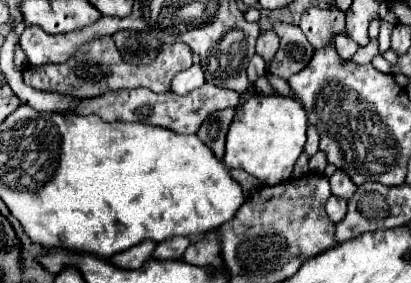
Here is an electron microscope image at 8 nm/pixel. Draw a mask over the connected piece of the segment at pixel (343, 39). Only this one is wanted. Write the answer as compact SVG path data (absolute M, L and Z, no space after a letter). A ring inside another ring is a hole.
M340 32L340 34L336 36L336 50L338 50L338 54L340 54L344 60L350 60L350 58L356 54L358 44L356 44L352 38L348 38L348 34Z

